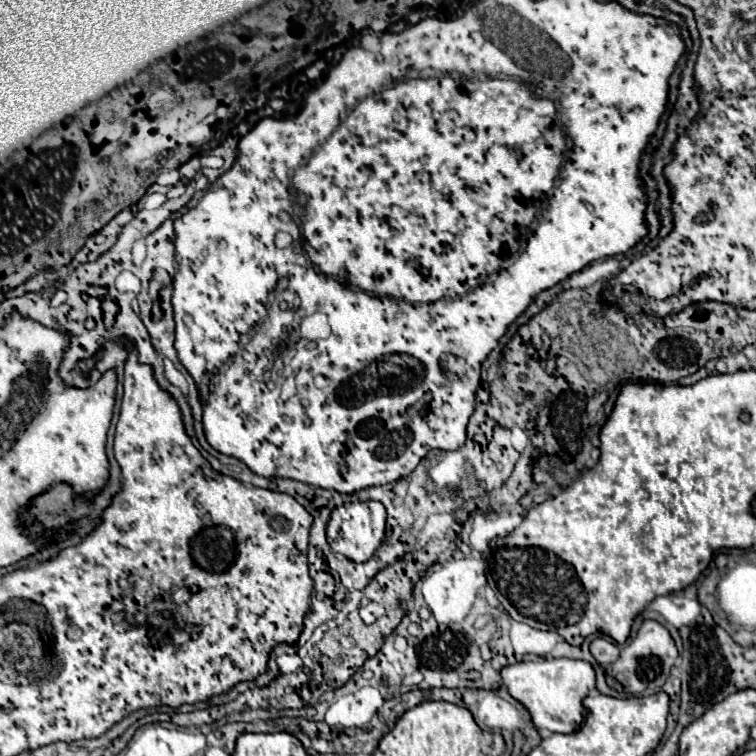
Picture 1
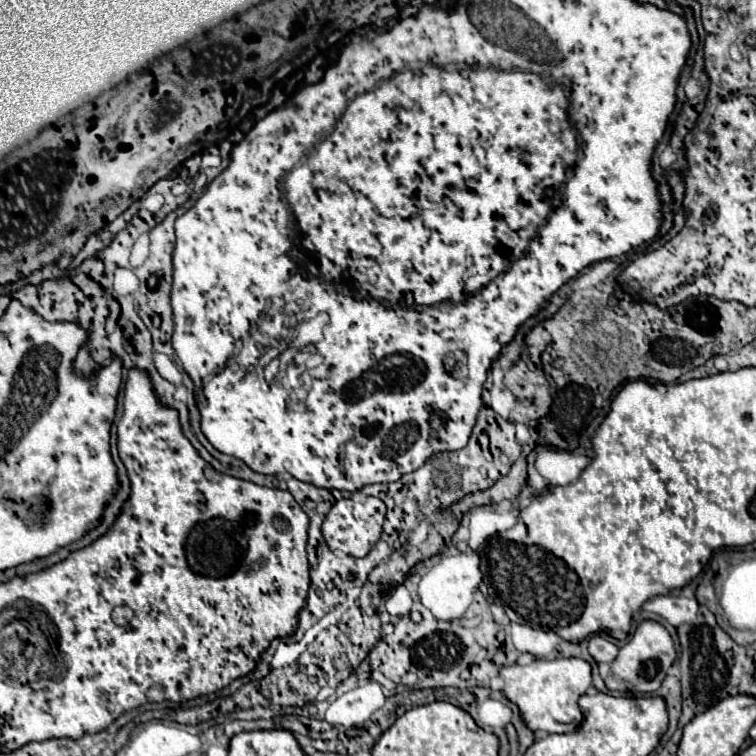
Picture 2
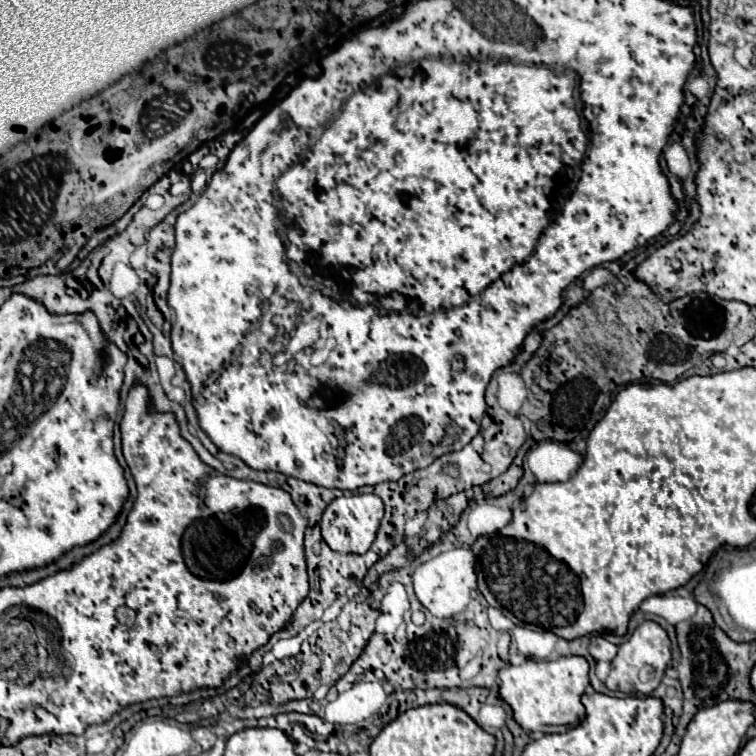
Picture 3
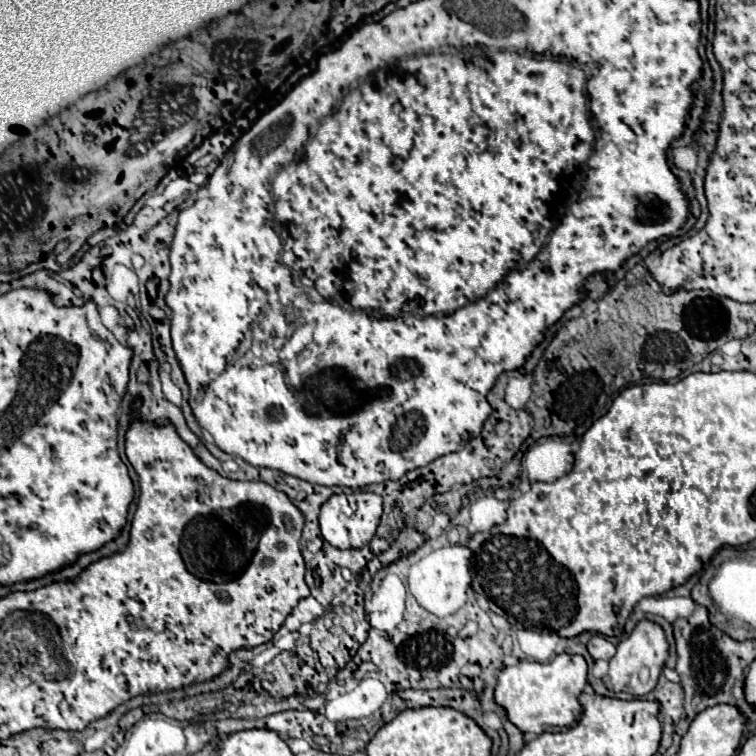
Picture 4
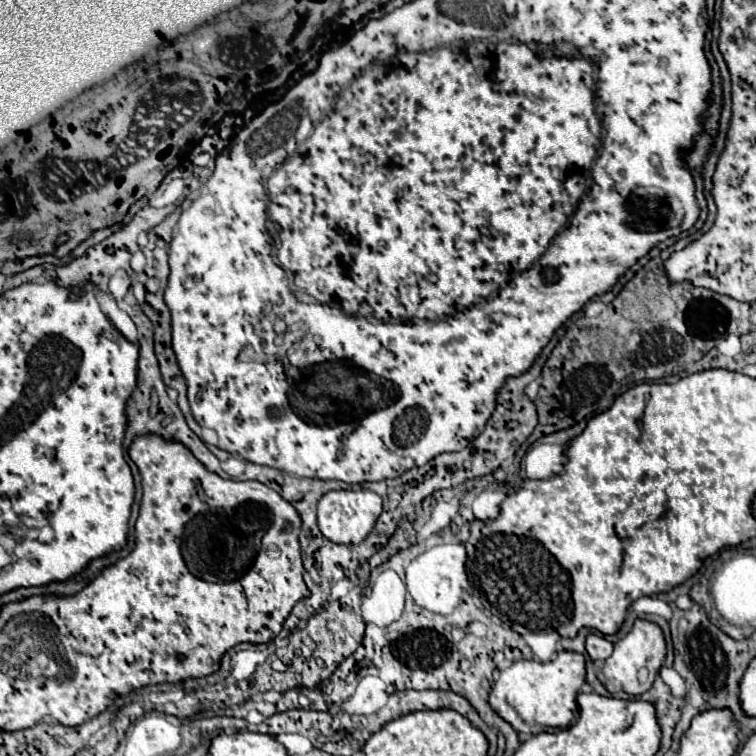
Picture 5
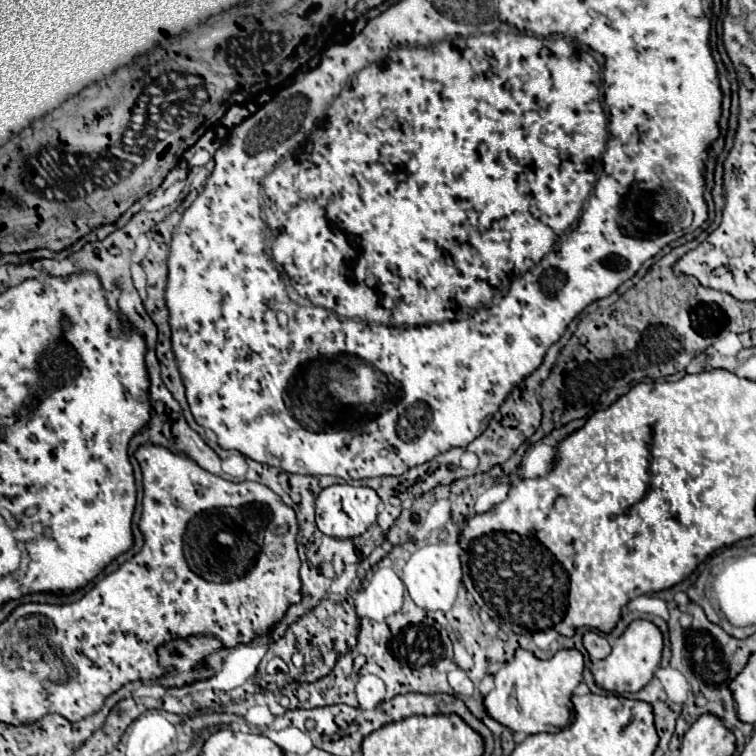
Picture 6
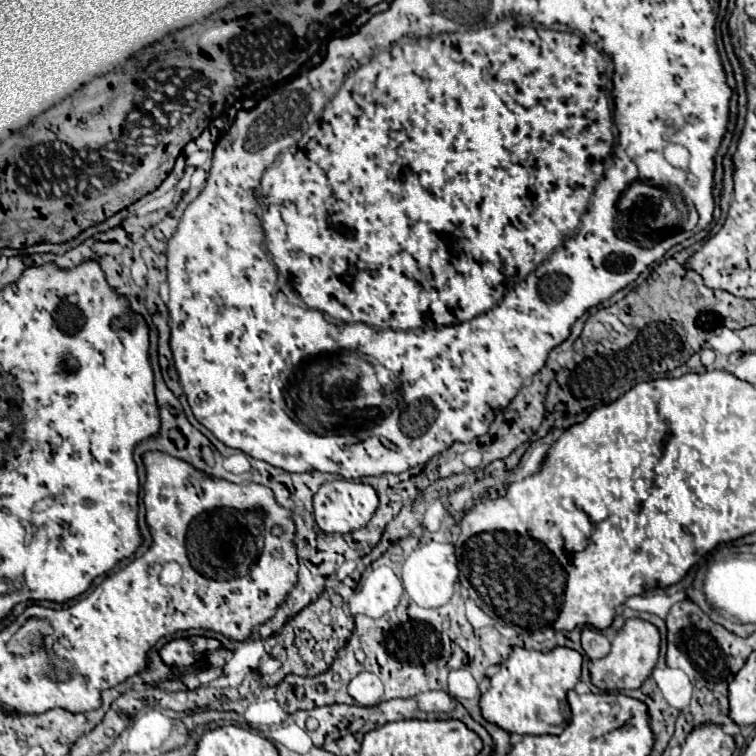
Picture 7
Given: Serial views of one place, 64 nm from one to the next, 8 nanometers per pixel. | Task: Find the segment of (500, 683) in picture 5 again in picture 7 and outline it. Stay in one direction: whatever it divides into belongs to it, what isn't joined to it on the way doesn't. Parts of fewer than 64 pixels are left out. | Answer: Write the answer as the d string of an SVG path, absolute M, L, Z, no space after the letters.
M558 646L550 652L512 648L512 654L500 664L500 670L490 678L490 688L480 698L482 716L510 734L562 734L570 720L566 692L580 680L580 668L582 656L572 648Z

